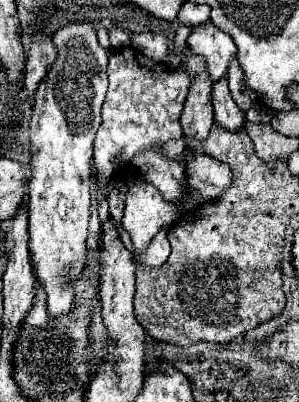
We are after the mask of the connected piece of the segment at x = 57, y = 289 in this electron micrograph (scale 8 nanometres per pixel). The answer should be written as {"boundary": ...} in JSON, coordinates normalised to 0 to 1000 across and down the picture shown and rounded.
{"boundary":[[[298,47],[244,52],[191,72],[177,87],[177,112],[191,117],[191,152],[157,177],[124,216],[110,286],[97,301],[97,351],[104,351],[104,440],[97,440],[97,619],[124,694],[157,724],[164,784],[204,784],[237,769],[251,724],[217,704],[217,689],[264,689],[284,659],[284,595],[298,555],[298,505],[304,505],[304,396],[311,351],[338,311],[338,261],[358,231],[358,122],[338,117],[324,77]]]}

